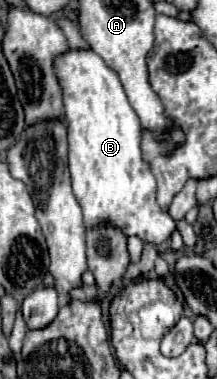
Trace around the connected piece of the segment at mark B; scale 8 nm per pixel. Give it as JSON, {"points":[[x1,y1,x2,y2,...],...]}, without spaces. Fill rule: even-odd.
{"points":[[68,48,66,54,60,54,54,60,54,72,58,74,58,82,62,86,64,120,68,122,68,166,72,176,72,190,84,212,86,226,112,220,124,230,126,236,140,236,150,244,166,242,178,228,170,214,162,212,156,204,156,180,140,152,140,120,126,98,118,74,98,54,94,54,94,50,84,48]]}

